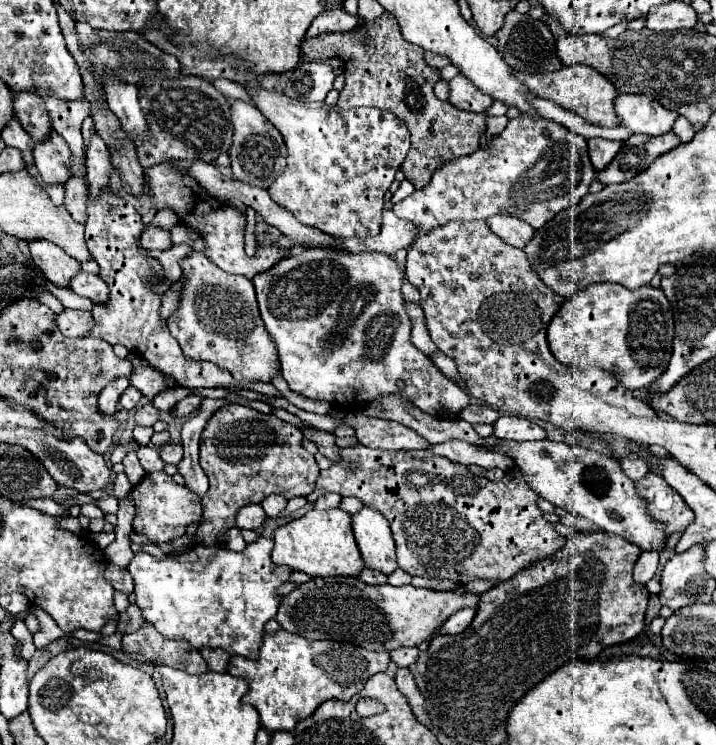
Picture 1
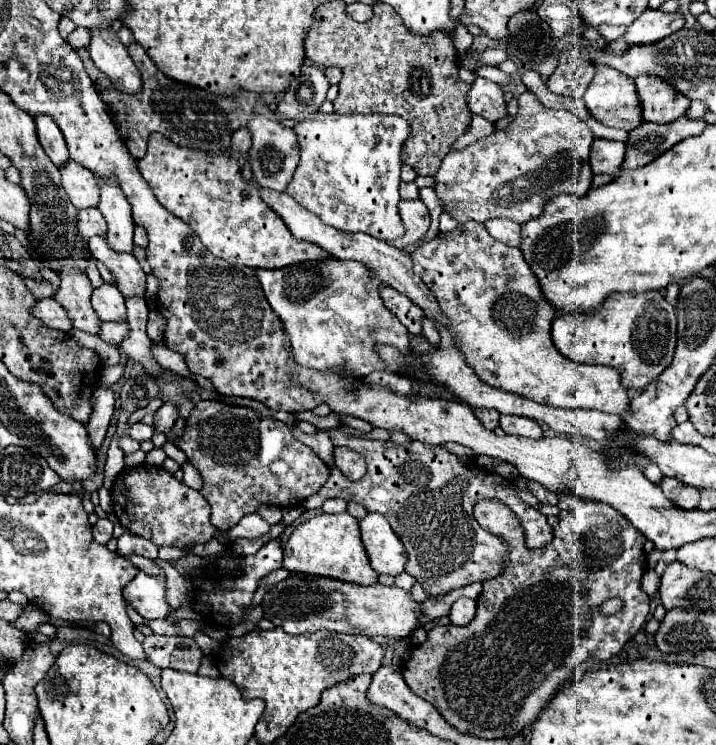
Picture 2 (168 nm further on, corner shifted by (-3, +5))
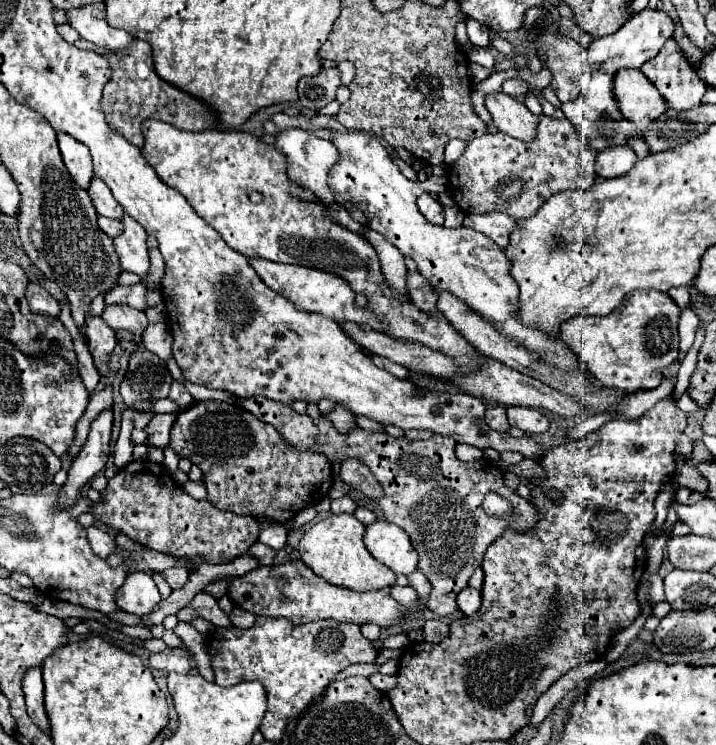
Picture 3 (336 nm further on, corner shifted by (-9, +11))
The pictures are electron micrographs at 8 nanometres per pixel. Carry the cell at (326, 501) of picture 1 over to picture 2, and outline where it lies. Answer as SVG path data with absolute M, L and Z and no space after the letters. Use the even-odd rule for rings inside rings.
M333 497L333 499L327 499L321 509L323 509L325 513L341 513L341 511L345 511L345 507L347 507L347 501L345 501L345 499Z

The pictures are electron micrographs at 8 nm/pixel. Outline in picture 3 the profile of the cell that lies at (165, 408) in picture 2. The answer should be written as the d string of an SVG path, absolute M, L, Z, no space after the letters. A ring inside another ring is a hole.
M169 413L169 415L153 415L153 419L149 421L149 425L145 427L147 433L147 445L149 447L167 447L169 445L169 431L171 425L175 421L177 413Z

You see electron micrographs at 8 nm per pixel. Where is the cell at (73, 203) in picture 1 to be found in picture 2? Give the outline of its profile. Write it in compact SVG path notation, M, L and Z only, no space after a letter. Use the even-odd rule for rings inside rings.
M97 207L81 209L77 213L77 227L85 239L89 239L93 235L103 235L107 231L107 223L105 223L105 219Z

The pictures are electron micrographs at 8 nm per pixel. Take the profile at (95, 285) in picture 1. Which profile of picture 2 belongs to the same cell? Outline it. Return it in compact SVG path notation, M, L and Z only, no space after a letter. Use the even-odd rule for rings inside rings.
M113 283L93 289L91 305L101 321L125 321L125 299Z

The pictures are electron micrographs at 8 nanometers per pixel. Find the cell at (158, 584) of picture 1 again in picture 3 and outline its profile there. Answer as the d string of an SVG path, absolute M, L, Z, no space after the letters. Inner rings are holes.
M131 573L127 575L123 587L115 593L115 603L121 611L131 615L147 615L161 601L159 589L153 583L149 573Z

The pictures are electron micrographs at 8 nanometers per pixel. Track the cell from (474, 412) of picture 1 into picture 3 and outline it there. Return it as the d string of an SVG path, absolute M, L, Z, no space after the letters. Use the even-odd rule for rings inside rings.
M503 407L487 409L487 413L485 413L485 421L487 421L487 425L489 425L493 431L499 431L499 433L507 433L507 431L511 429L511 425L507 423L505 409L503 409Z

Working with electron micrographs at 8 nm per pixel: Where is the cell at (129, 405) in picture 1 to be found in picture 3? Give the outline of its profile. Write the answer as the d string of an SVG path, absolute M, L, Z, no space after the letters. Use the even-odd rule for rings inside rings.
M143 345L131 353L129 371L121 383L121 395L127 405L137 399L163 399L169 395L171 373L163 359L147 351Z

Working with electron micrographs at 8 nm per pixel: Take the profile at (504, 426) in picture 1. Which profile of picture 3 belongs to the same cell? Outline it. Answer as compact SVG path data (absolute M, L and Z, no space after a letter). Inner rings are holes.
M509 407L507 419L509 419L511 427L519 427L527 435L545 433L549 427L547 417L535 409L529 409L529 407Z

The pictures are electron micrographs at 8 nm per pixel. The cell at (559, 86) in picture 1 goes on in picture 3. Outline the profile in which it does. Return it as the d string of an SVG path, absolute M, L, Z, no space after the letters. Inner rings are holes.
M623 69L617 73L615 95L623 117L639 129L647 129L651 121L657 121L669 109L667 101L659 97L655 85L639 69Z

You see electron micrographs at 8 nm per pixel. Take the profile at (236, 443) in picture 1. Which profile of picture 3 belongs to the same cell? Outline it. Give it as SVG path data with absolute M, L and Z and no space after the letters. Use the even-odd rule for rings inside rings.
M201 401L191 409L181 411L171 429L169 447L179 455L187 457L203 471L207 501L211 501L221 511L231 511L237 515L251 515L275 521L279 525L289 523L299 511L305 507L317 505L333 485L333 469L331 461L327 461L321 453L305 453L299 449L291 449L275 429L263 421L259 421L253 413L243 407L217 403L217 401Z

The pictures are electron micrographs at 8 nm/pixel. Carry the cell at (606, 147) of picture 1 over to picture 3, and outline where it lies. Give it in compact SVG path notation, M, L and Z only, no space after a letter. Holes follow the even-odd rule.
M623 145L623 149L607 149L607 153L599 153L599 157L595 159L595 169L599 177L613 179L629 173L635 161L635 151L629 145Z

